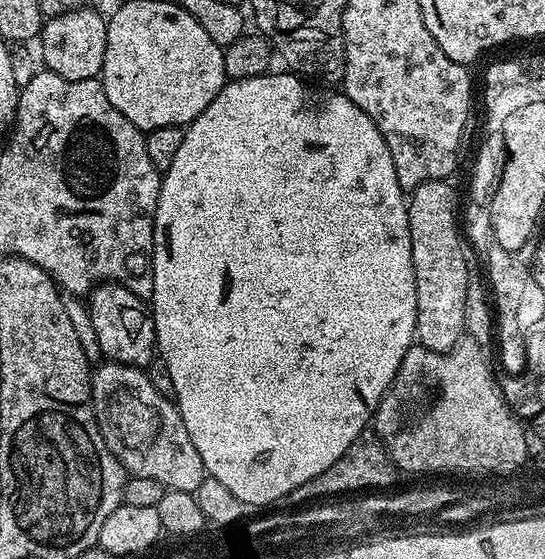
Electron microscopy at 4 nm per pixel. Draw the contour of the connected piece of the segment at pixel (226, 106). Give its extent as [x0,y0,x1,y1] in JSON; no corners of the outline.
[150,71,416,507]

